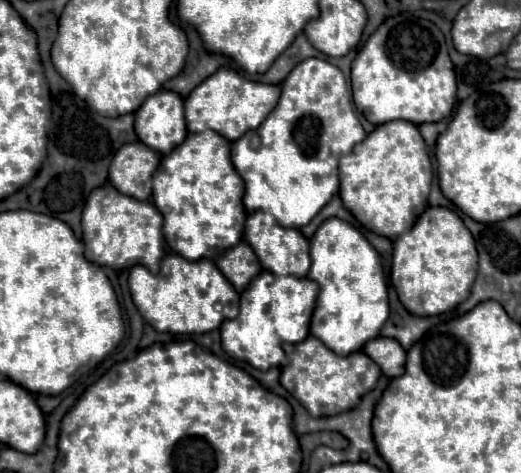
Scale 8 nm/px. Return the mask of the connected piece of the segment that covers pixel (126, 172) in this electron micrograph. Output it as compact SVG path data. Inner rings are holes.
M142 142L124 144L110 162L110 184L126 196L138 196L138 200L150 200L152 174L160 156Z

